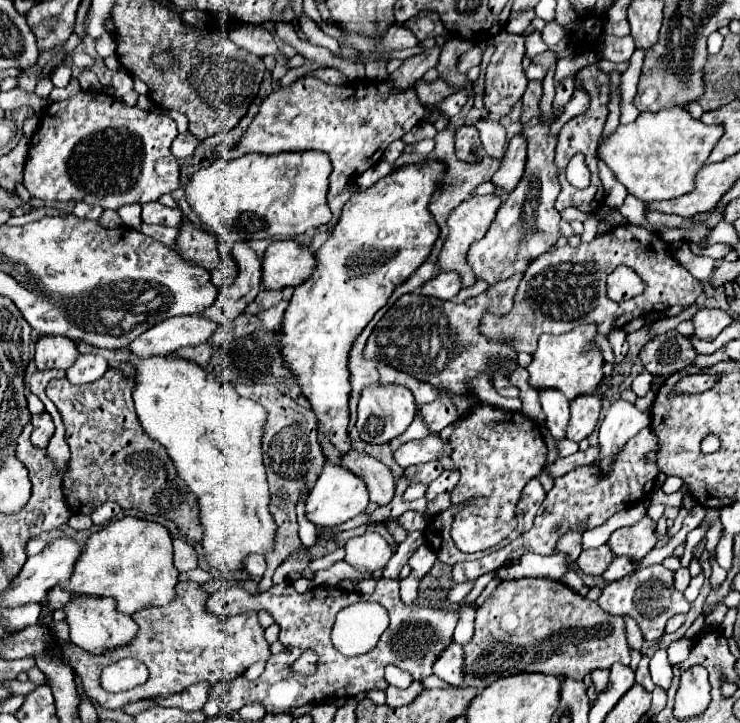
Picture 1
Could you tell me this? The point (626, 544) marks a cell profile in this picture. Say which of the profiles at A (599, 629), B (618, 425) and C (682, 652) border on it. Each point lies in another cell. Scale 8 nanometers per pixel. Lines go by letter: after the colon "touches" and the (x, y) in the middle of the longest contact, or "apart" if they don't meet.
A: apart
B: apart
C: apart

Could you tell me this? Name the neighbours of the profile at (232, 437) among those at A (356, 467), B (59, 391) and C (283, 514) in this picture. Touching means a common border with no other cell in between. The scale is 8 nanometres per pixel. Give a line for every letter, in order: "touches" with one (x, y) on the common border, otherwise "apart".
A: apart
B: touches (169, 458)
C: touches (264, 463)

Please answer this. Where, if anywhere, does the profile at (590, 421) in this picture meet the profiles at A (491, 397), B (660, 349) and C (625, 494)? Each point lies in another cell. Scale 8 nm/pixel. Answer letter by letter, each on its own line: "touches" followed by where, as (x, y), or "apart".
A: apart
B: apart
C: apart

